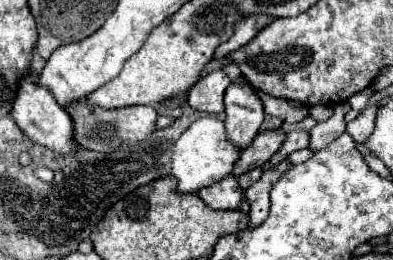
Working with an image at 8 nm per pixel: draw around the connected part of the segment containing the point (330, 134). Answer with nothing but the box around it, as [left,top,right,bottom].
[310,102,350,152]

